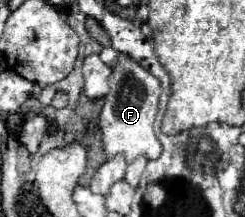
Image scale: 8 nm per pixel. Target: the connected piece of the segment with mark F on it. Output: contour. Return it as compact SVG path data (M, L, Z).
M121 57L119 63L113 65L109 87L111 89L105 97L105 105L99 117L101 143L107 159L117 153L123 153L127 163L135 161L141 155L147 159L157 159L161 155L161 143L155 137L153 121L157 115L157 103L161 93L159 79L155 79L147 69L137 65L133 59Z

